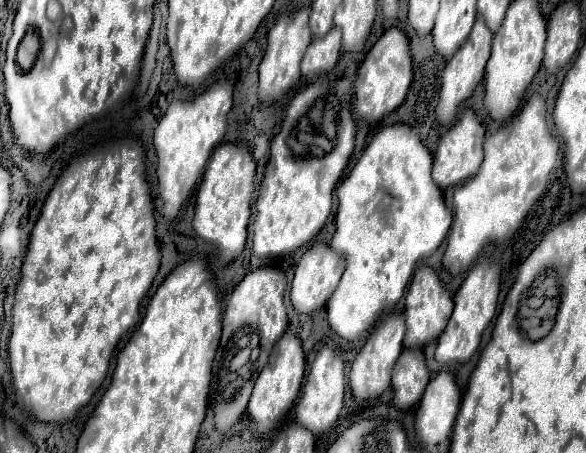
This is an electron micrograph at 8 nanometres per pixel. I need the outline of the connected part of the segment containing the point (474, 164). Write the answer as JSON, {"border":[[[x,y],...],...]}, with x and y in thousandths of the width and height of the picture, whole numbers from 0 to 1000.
{"border":[[[797,241],[780,258],[776,276],[753,302],[746,338],[742,338],[742,355],[739,355],[739,400],[753,417],[783,408],[797,400],[800,391],[807,391],[807,382],[814,382],[821,364],[821,347],[824,347],[824,298],[828,298],[824,276],[811,258],[811,249]]]}

